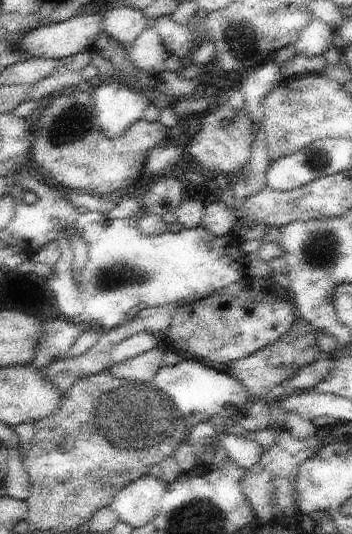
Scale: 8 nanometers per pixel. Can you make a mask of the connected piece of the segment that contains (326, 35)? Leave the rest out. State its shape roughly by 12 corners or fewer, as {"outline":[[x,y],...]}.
{"outline":[[314,18],[294,42],[298,54],[323,54],[335,29]]}

